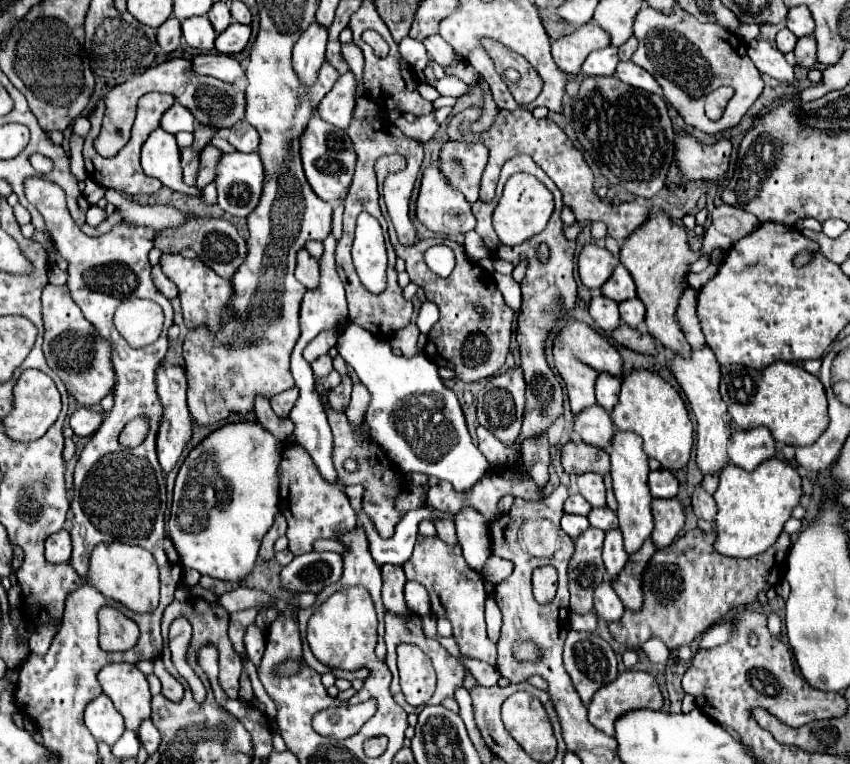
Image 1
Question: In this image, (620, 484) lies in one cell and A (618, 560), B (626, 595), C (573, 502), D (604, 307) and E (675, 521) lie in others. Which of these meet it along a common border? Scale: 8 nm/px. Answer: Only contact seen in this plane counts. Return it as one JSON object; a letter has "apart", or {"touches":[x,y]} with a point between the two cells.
{"A":{"touches":[623,541]},"B":{"touches":[640,546]},"C":"apart","D":"apart","E":{"touches":[652,517]}}

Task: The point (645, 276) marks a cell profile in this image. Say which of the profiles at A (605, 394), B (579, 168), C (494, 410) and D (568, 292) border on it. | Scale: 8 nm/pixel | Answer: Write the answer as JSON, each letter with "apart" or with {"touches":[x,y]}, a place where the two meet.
{"A":"apart","B":{"touches":[638,226]},"C":"apart","D":"apart"}

